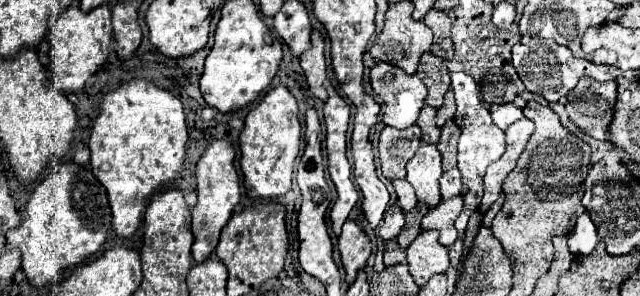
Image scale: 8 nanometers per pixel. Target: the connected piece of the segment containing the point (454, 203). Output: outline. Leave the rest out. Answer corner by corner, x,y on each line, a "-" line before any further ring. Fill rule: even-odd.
456,195
448,201
440,201
434,209
430,209
422,219
422,229
436,229
440,231
440,243
444,247
452,247
456,241
456,227
454,221
462,211
462,197

